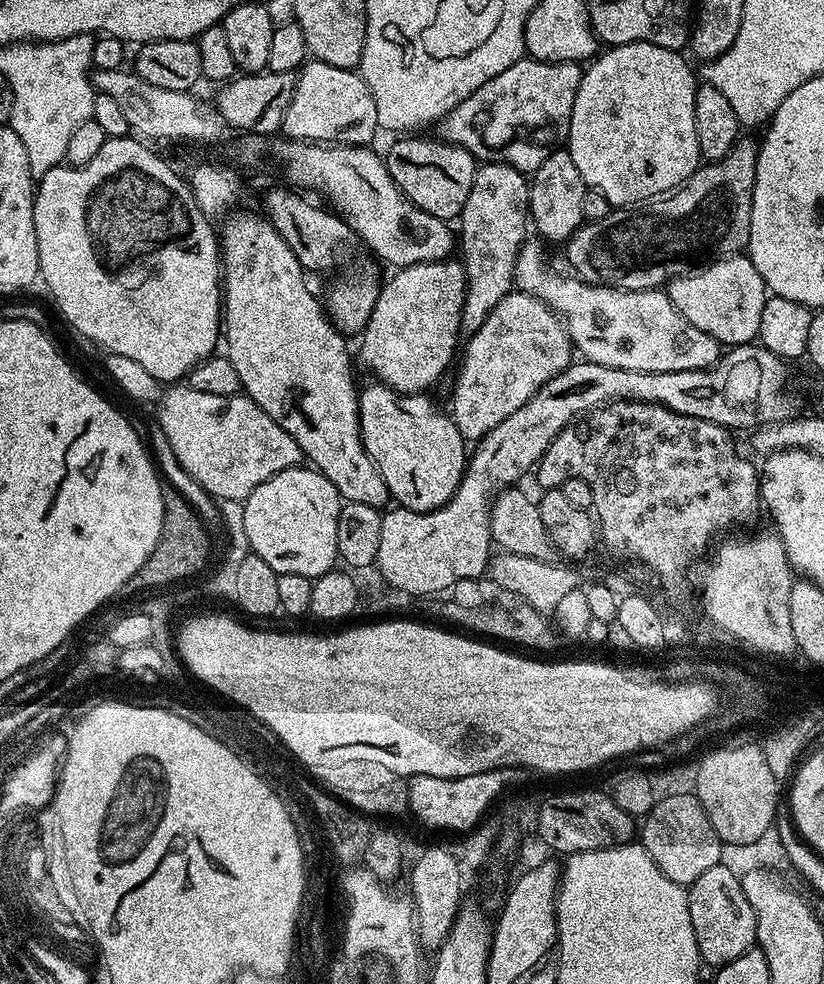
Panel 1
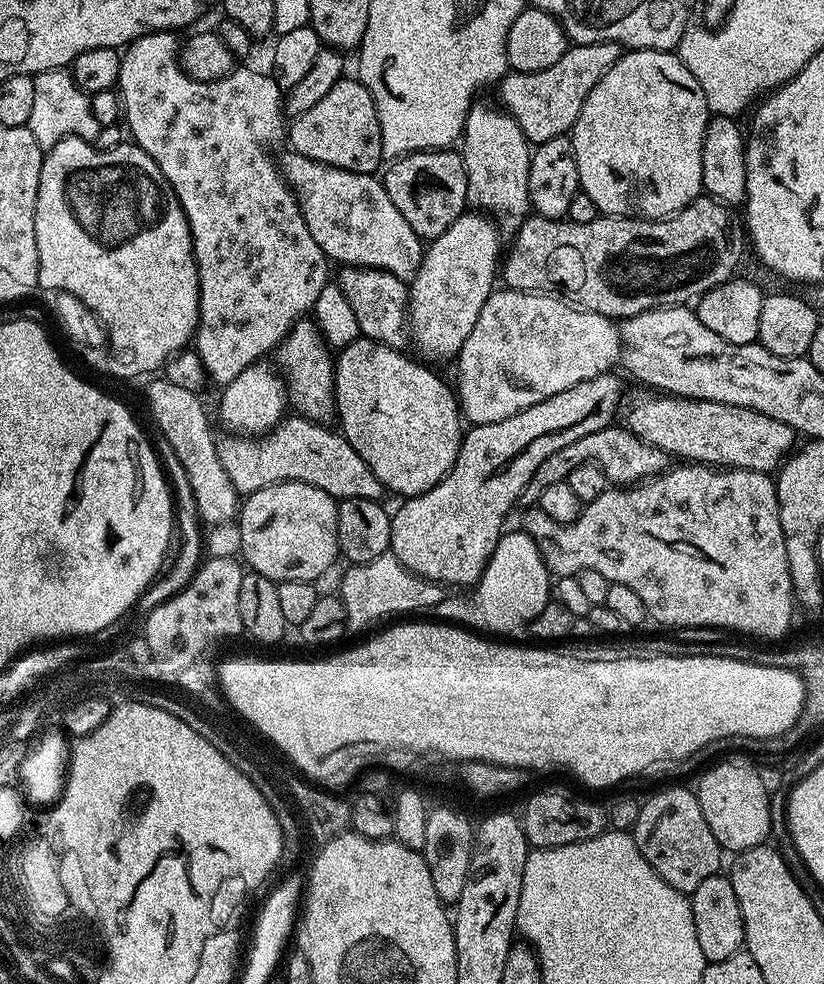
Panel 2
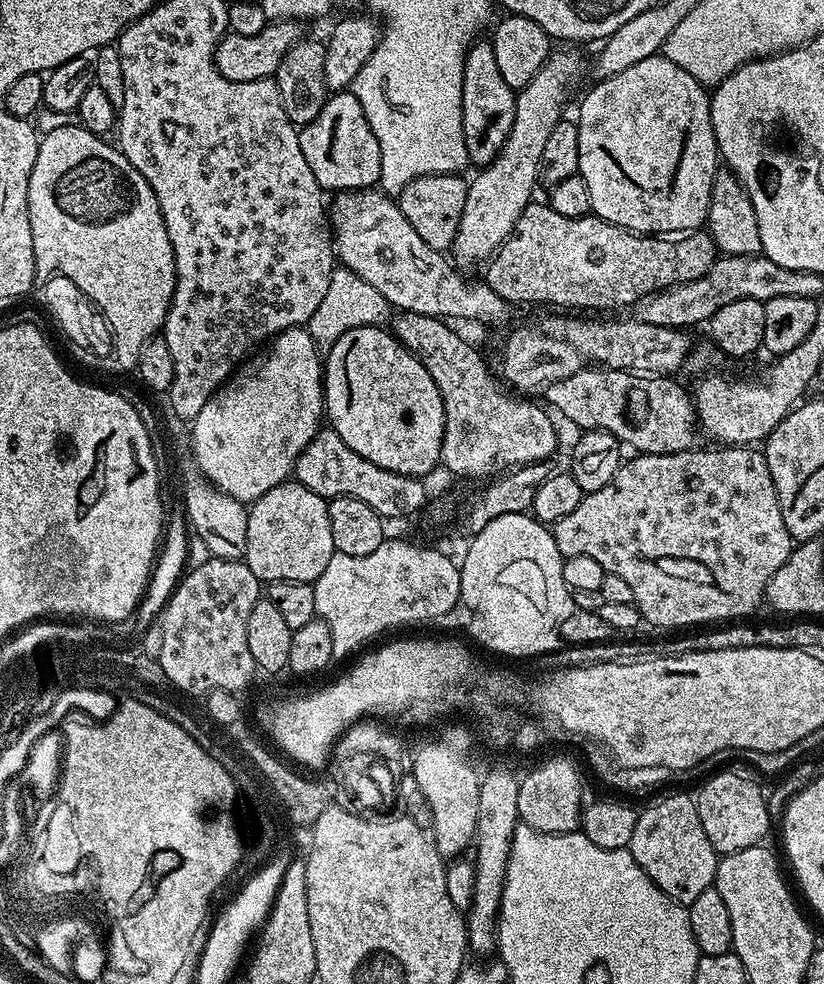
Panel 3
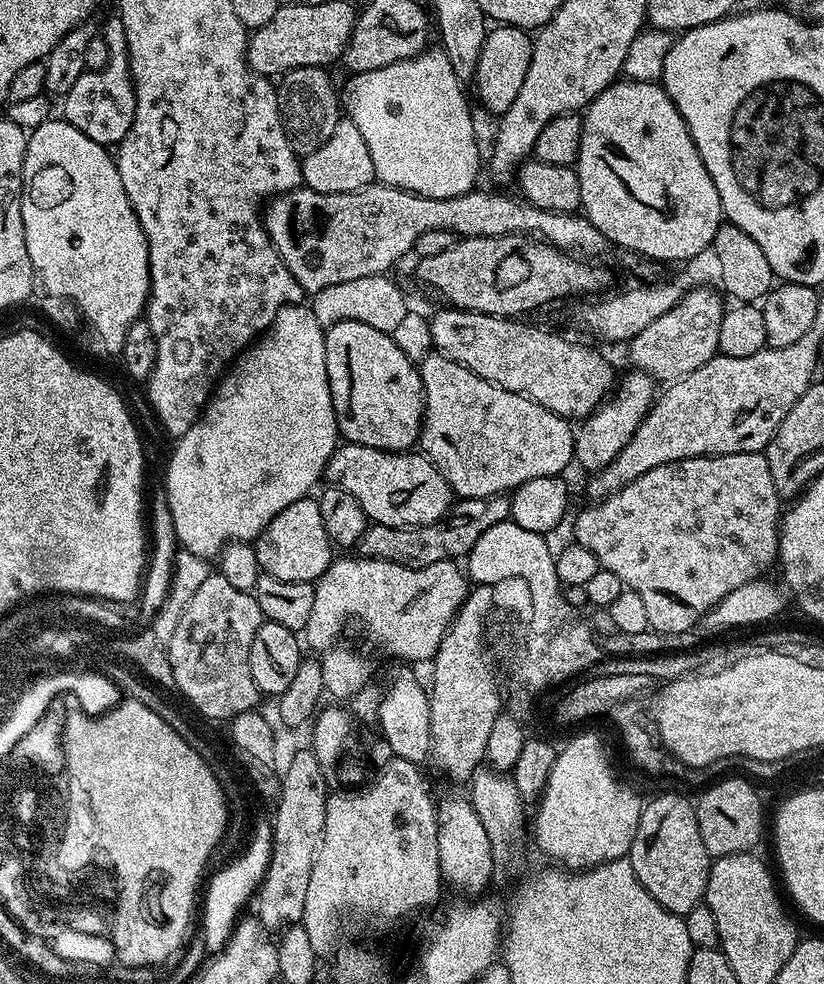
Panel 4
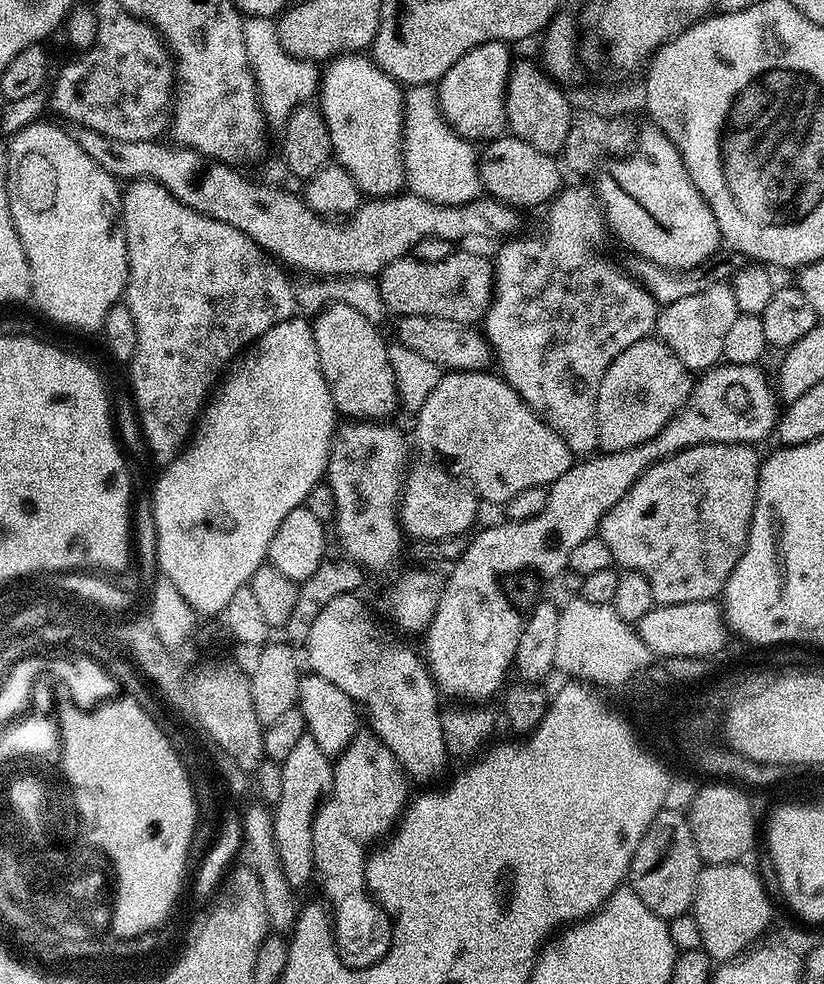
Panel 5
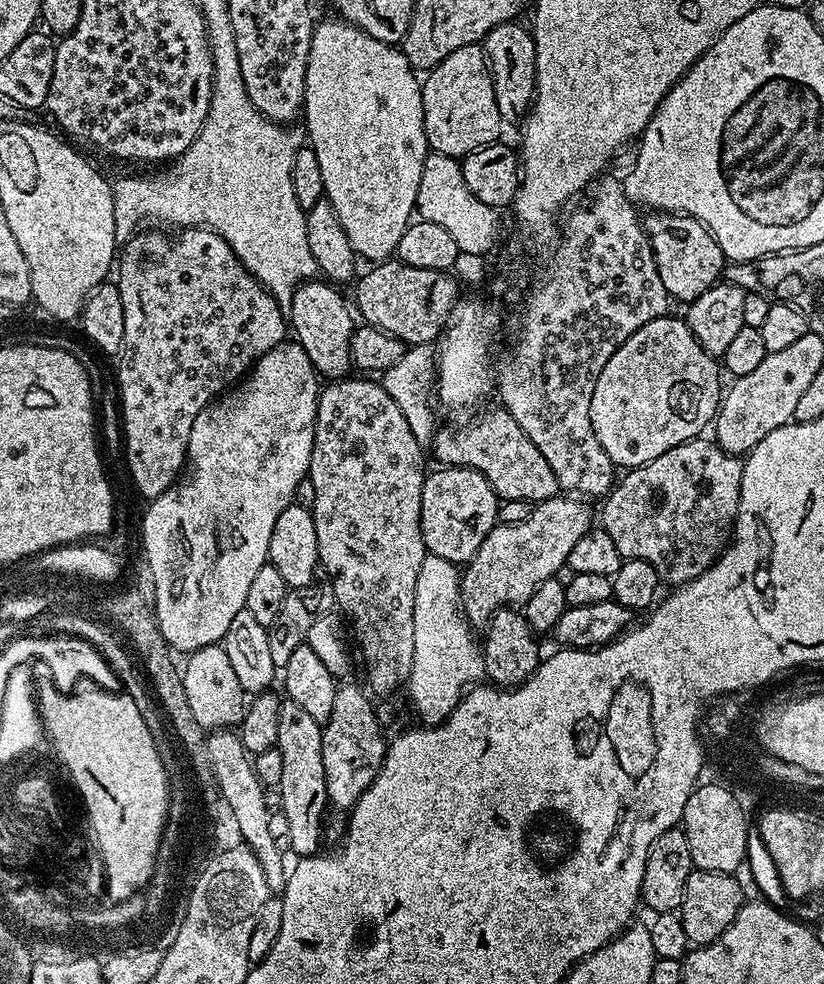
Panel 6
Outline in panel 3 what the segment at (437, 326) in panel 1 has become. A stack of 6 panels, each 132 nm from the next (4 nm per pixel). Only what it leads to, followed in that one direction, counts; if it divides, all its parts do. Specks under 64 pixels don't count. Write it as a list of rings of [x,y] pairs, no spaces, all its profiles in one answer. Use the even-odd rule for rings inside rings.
[[[556,50],[548,57],[542,70],[530,78],[528,85],[516,92],[514,126],[510,126],[510,134],[502,150],[477,171],[480,173],[476,177],[468,180],[462,222],[458,222],[458,234],[450,249],[451,259],[457,265],[472,264],[475,260],[491,260],[514,230],[514,222],[522,218],[522,210],[533,203],[532,191],[538,188],[538,162],[542,162],[542,149],[546,147],[554,126],[558,126],[565,115],[564,103],[583,72],[584,60],[578,53]]]

